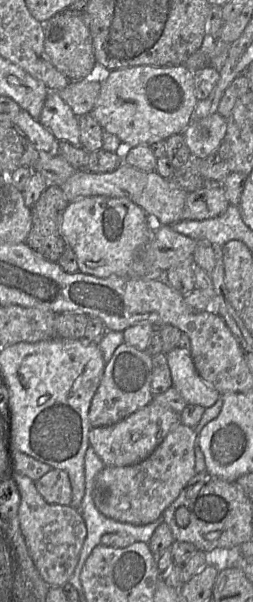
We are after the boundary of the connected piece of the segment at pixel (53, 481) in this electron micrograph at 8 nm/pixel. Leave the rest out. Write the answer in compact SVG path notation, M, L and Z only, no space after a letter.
M52 468L35 481L36 488L47 503L71 505L72 488L65 471Z

